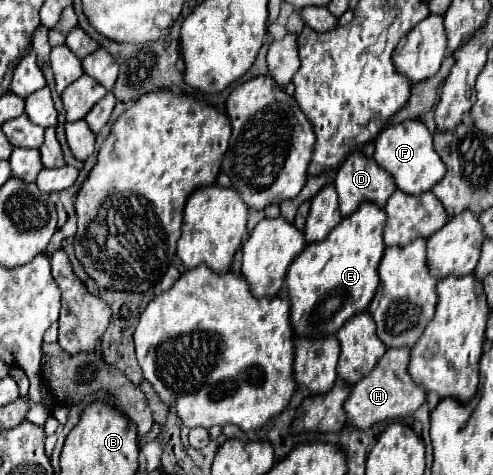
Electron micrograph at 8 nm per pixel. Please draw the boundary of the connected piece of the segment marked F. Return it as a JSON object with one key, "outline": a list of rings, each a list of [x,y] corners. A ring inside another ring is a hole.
{"outline":[[[404,120],[400,124],[386,126],[374,144],[376,144],[374,160],[378,162],[378,166],[382,166],[386,172],[392,174],[396,188],[400,188],[406,194],[428,192],[446,174],[444,162],[432,148],[432,132],[426,128],[422,120]]]}

